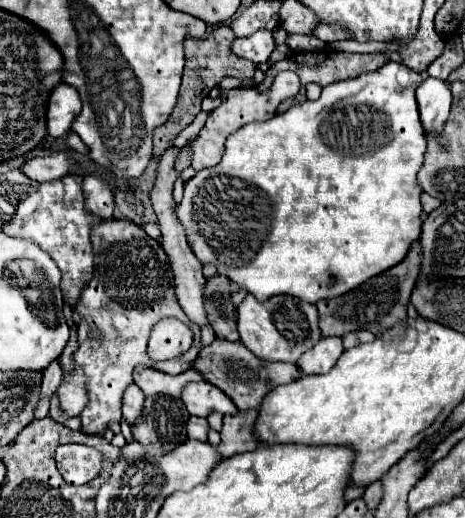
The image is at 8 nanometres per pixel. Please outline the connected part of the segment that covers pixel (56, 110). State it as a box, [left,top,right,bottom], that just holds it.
[46,83,80,137]

